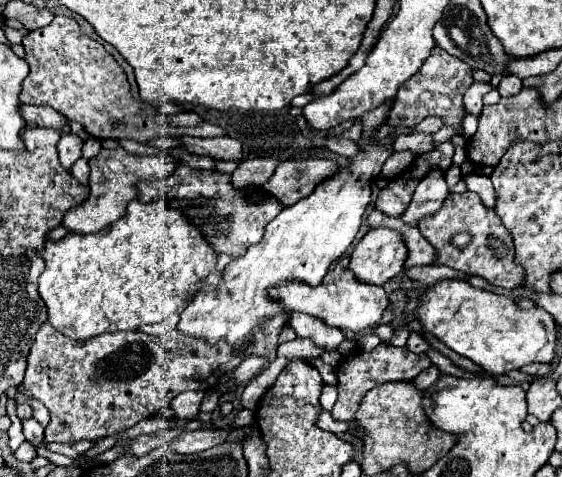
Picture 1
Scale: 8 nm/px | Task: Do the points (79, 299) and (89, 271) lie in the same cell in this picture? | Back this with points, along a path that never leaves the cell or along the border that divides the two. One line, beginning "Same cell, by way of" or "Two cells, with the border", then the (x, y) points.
Same cell, by way of (83, 283)

